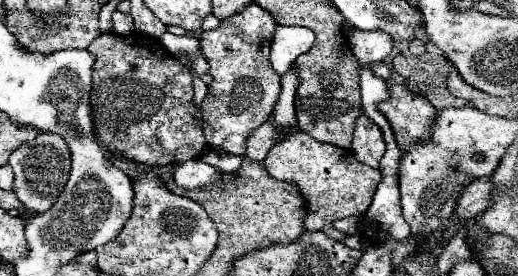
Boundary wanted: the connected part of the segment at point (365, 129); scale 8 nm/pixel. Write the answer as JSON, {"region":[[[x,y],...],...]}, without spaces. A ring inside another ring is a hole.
{"region":[[[366,115],[358,117],[354,127],[354,141],[352,141],[352,151],[356,159],[370,167],[378,167],[384,155],[384,149],[386,145],[384,145],[380,127],[374,125],[374,121],[370,121]]]}

